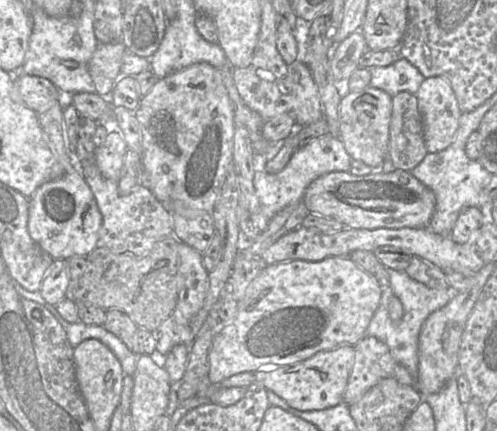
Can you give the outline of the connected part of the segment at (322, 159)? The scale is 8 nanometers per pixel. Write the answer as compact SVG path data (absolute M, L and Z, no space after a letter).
M327 133L315 138L297 150L279 173L271 174L266 171L255 171L253 184L263 215L271 220L286 206L302 200L305 190L315 179L327 173L338 171L350 171L353 175L365 176L382 173L382 165L372 167L362 161L352 160L339 136Z

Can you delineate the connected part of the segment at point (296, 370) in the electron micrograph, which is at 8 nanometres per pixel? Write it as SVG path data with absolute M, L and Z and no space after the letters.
M343 344L334 349L320 351L294 365L283 365L271 372L255 373L255 382L274 392L289 406L300 411L315 411L334 407L344 400L348 379L354 365L355 348Z

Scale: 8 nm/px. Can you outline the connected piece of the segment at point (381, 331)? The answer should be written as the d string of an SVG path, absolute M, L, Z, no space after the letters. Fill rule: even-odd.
M388 268L388 273L390 276L390 285L389 287L383 287L383 293L380 300L380 305L372 317L369 326L366 330L367 337L376 337L379 340L383 341L390 349L394 359L404 366L409 374L413 377L415 381L415 386L417 387L417 374L418 374L418 366L419 366L419 354L418 354L418 345L419 345L419 335L422 328L423 323L428 318L430 314L444 307L455 295L455 291L451 288L448 289L431 289L426 285L413 280L406 272L394 270ZM391 296L395 296L399 298L403 305L403 317L400 321L393 321L390 317L389 312L389 302Z

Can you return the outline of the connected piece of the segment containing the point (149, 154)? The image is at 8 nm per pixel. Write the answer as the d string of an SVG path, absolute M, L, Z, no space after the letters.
M201 62L173 72L162 79L158 79L151 91L141 98L139 107L134 114L138 120L142 135L142 166L146 174L147 187L151 189L155 197L169 212L172 202L181 202L192 209L203 210L212 215L226 181L228 167L233 161L233 137L235 131L234 106L229 98L220 71L208 63Z

